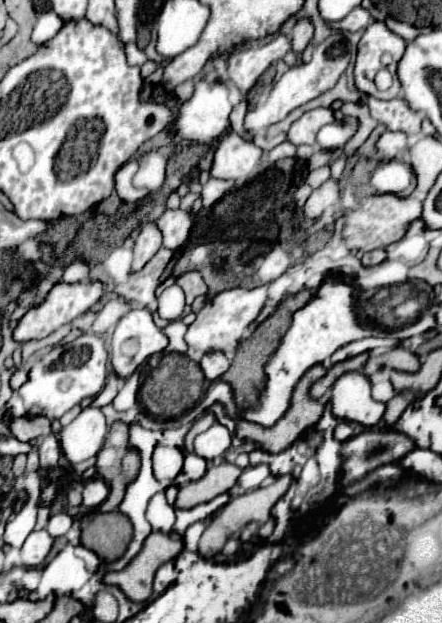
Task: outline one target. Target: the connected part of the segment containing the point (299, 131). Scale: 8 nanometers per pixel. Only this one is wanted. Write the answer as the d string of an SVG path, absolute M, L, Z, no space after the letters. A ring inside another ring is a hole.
M317 108L311 112L305 112L297 122L293 122L293 126L287 132L287 140L295 146L301 144L315 144L315 134L319 132L321 126L333 122L333 110L331 108Z

